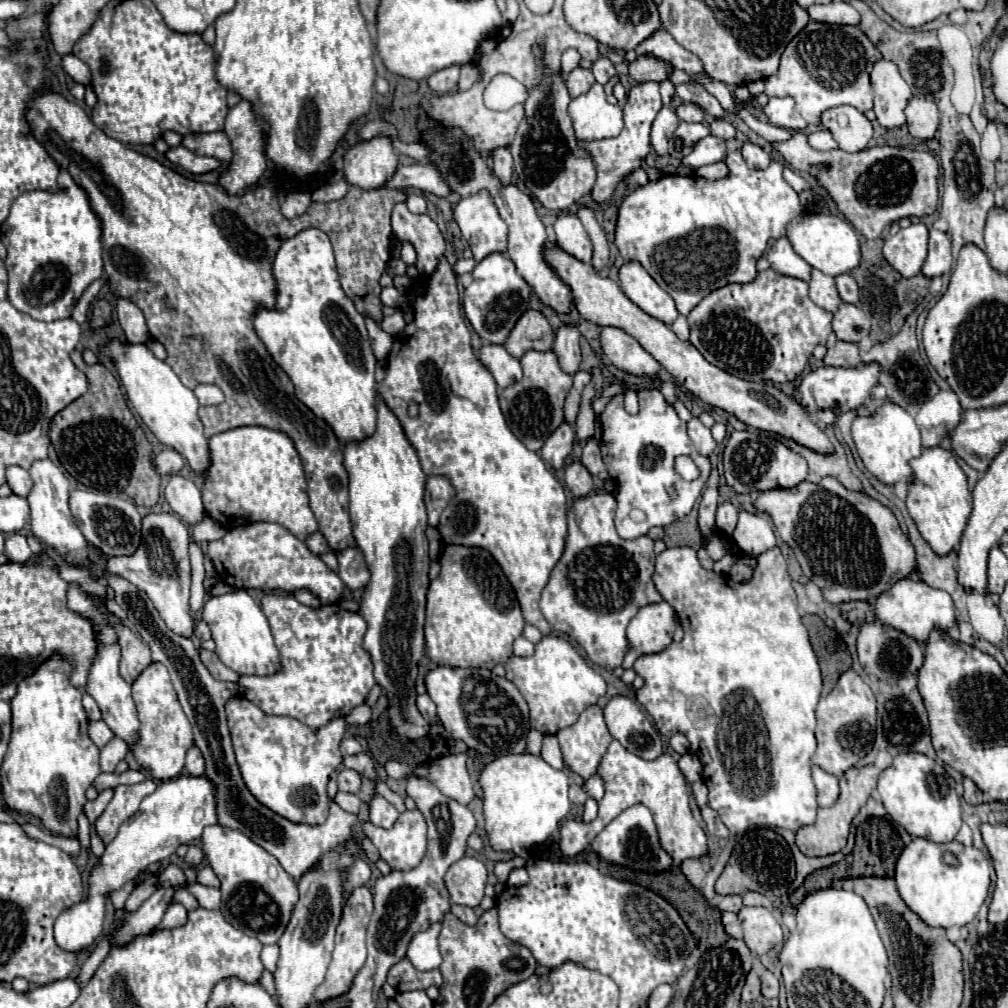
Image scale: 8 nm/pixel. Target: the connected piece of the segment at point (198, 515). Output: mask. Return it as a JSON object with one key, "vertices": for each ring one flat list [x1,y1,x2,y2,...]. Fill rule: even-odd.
{"vertices":[[172,475,166,483,164,489,164,497,170,505,170,509,180,515,180,519,186,525,196,525,206,517,204,511,204,503,202,503,202,495,200,489,196,487,196,483,188,477,182,475]]}

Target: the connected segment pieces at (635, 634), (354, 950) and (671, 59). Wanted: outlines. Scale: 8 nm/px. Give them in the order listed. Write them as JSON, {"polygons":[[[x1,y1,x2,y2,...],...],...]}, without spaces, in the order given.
{"polygons":[[[666,601,640,609,626,631,630,647,626,651,622,667,630,669,638,657,666,649,672,643,676,623,676,611]],[[356,887,352,897,348,899,346,907,344,907,344,915,342,921,336,929,336,947,332,953,332,961,328,965,328,973,326,973,326,981,324,985,320,985,320,989,316,991,316,1001,328,1001,328,999,336,999,344,993,350,991,350,985,356,977,356,973,364,967,366,961,366,925,372,913,372,893,368,887]],[[660,31,656,33,656,37,648,37,648,41,642,41,636,47,636,55,652,55,654,59,670,63,672,67,682,69,688,75,704,73,702,61,694,53,680,47,668,31]]]}

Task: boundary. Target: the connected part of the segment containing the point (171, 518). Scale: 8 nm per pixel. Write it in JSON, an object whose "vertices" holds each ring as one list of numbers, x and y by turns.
{"vertices":[[150,513,142,519,142,543,132,557,108,559,108,571,116,573,138,589,142,589,166,625,184,637,194,633,194,617,188,605,190,599,190,559,188,559,188,531,174,513]]}

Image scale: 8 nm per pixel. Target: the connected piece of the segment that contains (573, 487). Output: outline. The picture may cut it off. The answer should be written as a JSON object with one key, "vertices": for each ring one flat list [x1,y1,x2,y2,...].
{"vertices":[[572,461,570,465,566,465,564,481,576,497,584,497,592,491,592,475,580,461]]}

